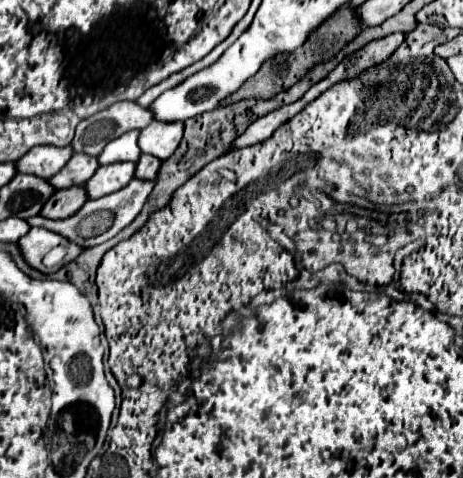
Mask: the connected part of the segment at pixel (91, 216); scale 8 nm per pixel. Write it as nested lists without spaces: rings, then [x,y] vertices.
[[[133,178],[119,192],[113,192],[113,194],[109,194],[105,198],[87,200],[85,206],[77,214],[73,214],[73,216],[69,216],[65,220],[49,220],[49,218],[43,218],[43,216],[33,216],[27,222],[31,226],[41,226],[41,228],[47,228],[51,232],[57,232],[57,234],[65,236],[67,240],[71,240],[71,242],[75,242],[79,246],[91,248],[91,246],[97,246],[101,242],[107,242],[115,234],[119,234],[127,224],[133,222],[133,218],[141,212],[147,196],[151,194],[153,184],[155,184],[155,180],[137,180],[137,178]]]

